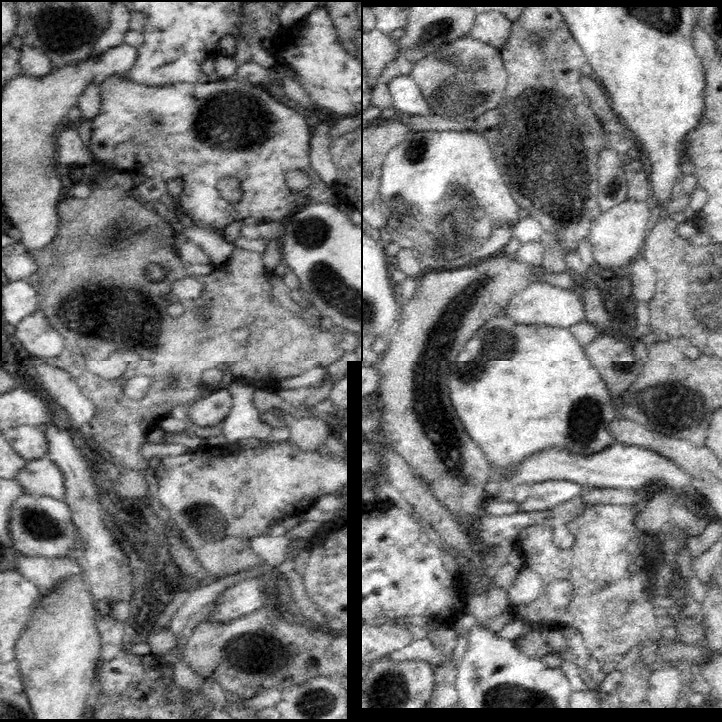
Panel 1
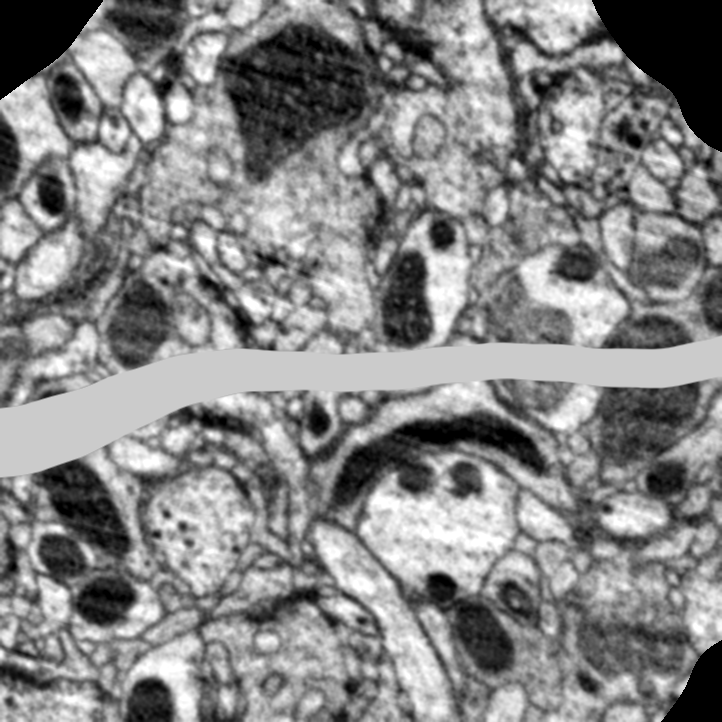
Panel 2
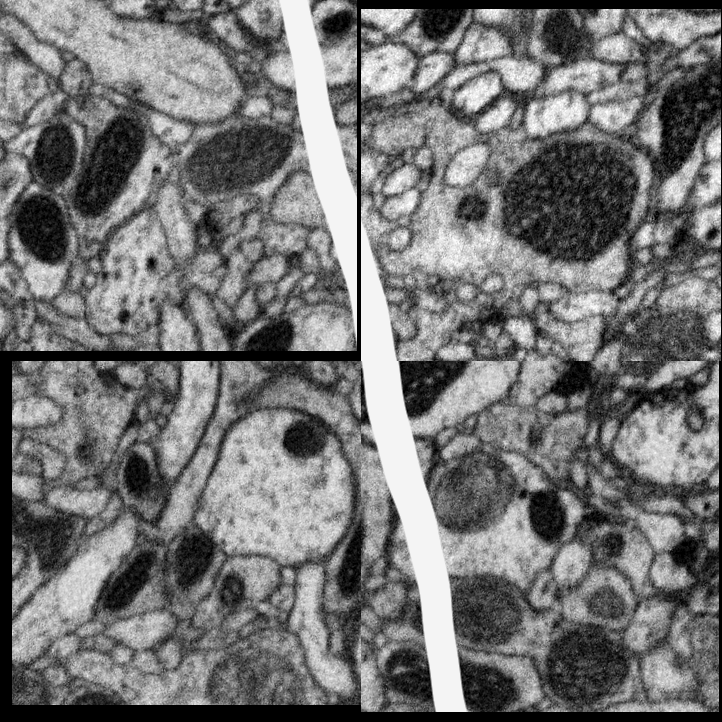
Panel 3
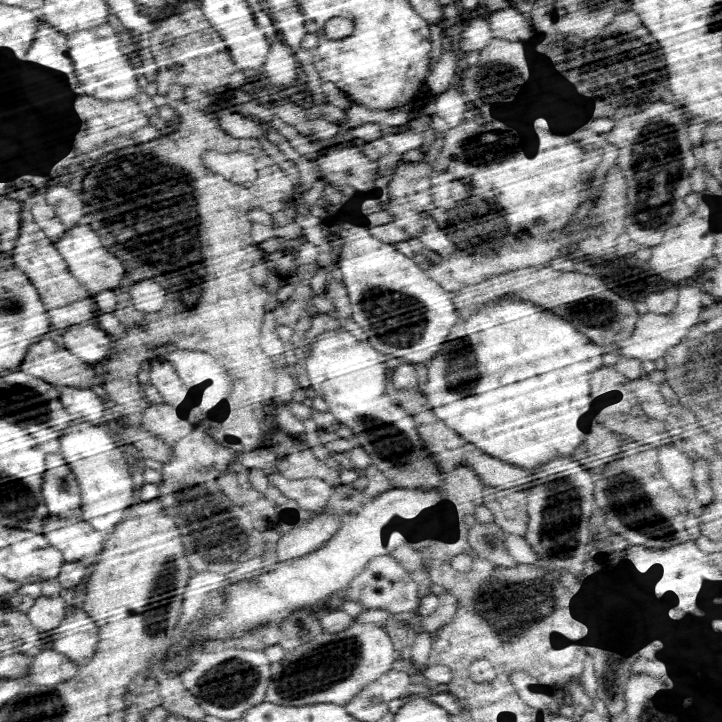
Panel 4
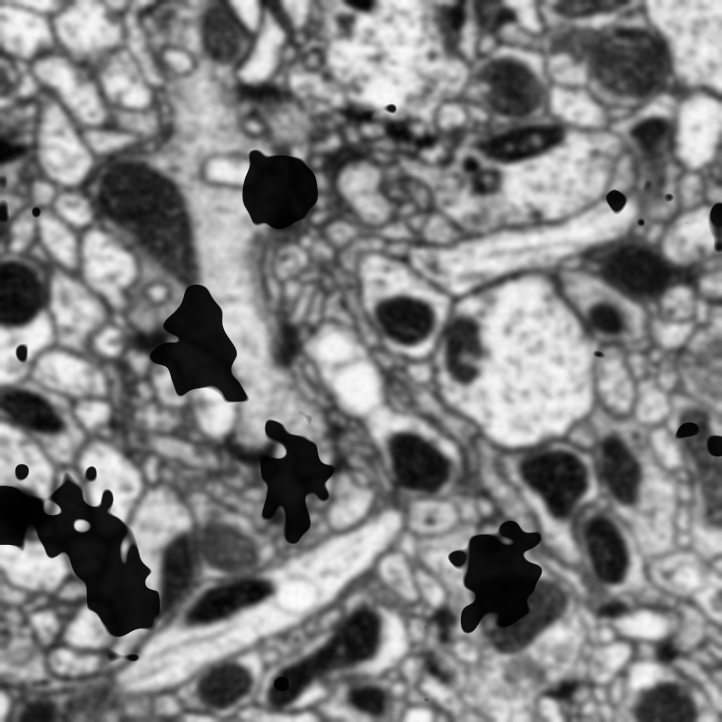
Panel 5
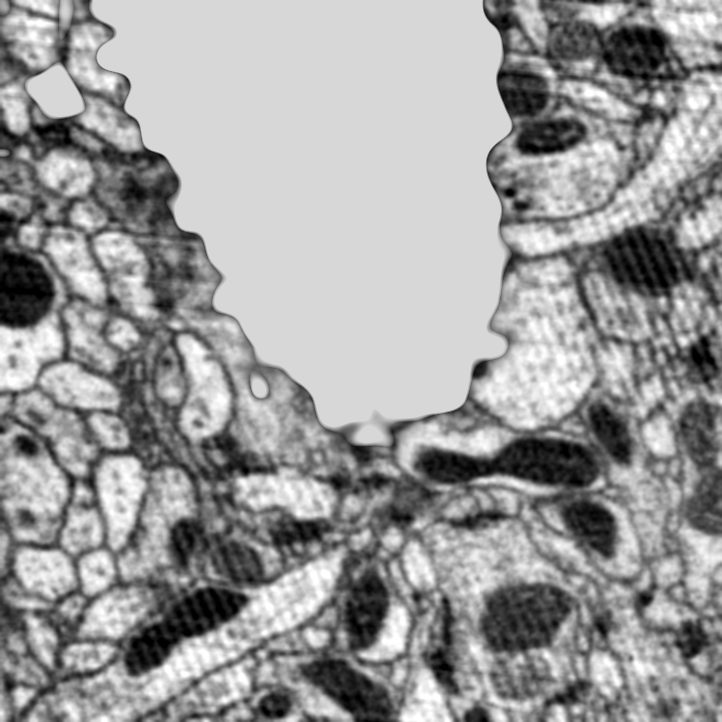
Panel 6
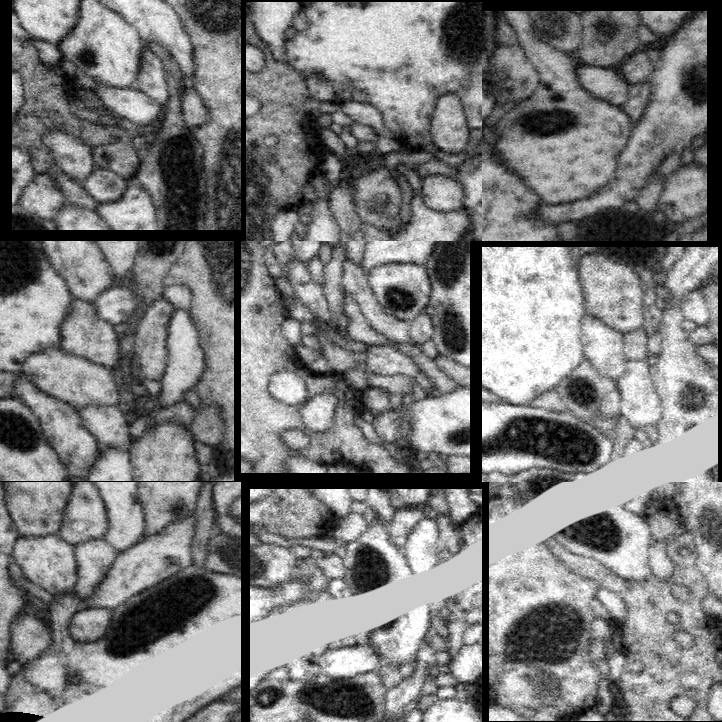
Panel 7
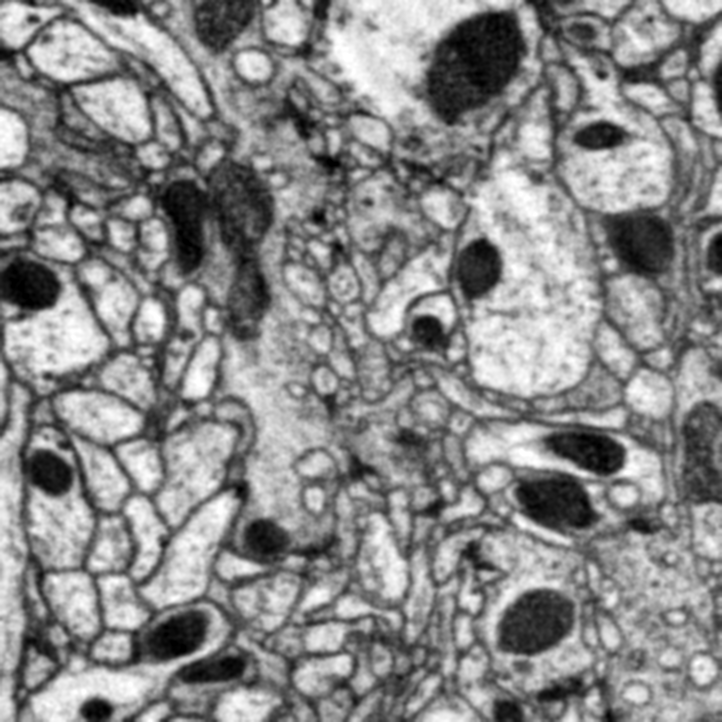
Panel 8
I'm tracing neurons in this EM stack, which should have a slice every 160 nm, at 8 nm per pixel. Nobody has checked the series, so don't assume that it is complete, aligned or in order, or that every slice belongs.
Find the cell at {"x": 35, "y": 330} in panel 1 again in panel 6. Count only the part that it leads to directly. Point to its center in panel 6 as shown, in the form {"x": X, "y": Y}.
{"x": 127, "y": 270}

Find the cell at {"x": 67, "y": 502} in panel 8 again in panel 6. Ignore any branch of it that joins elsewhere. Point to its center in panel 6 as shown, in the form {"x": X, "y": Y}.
{"x": 33, "y": 489}

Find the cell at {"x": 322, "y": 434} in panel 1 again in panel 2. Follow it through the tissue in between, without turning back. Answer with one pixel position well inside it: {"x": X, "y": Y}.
{"x": 302, "y": 323}

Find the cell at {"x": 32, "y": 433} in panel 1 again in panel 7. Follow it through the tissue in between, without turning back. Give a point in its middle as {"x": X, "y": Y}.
{"x": 108, "y": 425}

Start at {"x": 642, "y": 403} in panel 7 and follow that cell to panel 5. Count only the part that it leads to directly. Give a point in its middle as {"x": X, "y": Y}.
{"x": 668, "y": 452}

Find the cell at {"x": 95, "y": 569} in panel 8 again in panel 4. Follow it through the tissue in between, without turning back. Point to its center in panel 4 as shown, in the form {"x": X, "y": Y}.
{"x": 60, "y": 488}

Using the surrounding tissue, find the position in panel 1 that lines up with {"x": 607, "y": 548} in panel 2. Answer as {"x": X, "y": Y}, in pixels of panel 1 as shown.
{"x": 636, "y": 259}

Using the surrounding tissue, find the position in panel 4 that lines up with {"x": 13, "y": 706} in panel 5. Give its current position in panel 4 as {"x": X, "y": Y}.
{"x": 13, "y": 706}

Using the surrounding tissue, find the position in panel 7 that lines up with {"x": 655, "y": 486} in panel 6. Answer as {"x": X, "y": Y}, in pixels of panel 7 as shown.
{"x": 671, "y": 503}

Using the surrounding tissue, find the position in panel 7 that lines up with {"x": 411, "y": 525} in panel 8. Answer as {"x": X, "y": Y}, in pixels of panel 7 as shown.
{"x": 412, "y": 516}

